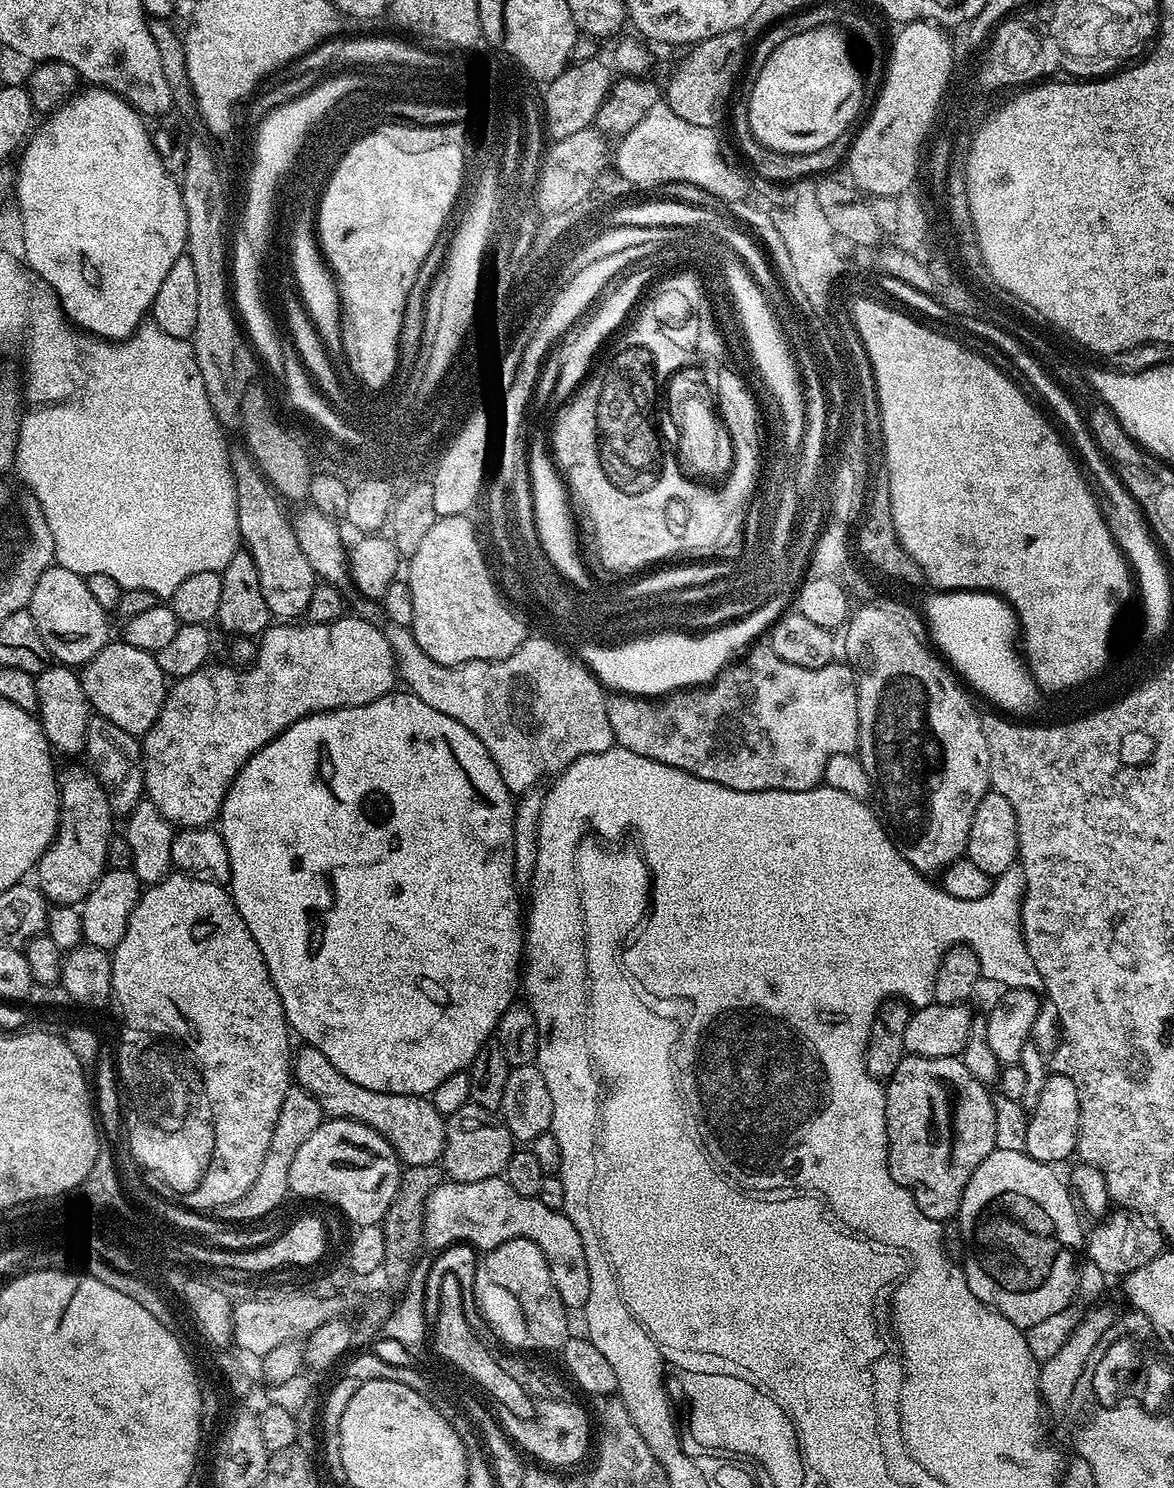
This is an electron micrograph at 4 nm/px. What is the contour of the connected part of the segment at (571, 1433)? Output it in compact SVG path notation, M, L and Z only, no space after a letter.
M568 1398L545 1400L537 1407L535 1416L522 1420L517 1416L508 1416L502 1427L508 1433L513 1444L525 1457L533 1456L537 1465L549 1470L562 1470L576 1464L588 1452L588 1439L592 1428L588 1425L588 1416L580 1404L571 1404Z

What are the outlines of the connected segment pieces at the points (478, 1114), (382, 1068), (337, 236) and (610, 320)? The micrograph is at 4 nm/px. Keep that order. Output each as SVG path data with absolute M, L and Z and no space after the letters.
M470 1102L462 1106L462 1110L454 1110L454 1114L446 1117L444 1129L446 1130L446 1142L442 1157L442 1172L449 1181L482 1182L486 1178L500 1176L507 1168L514 1151L514 1141L504 1121L493 1115L489 1109Z
M393 690L393 691L391 691L391 692L389 692L389 693L388 693L388 695L386 695L386 696L383 696L383 697L382 697L382 698L378 698L378 699L377 699L377 700L375 700L375 701L374 701L374 702L370 702L370 703L369 703L369 704L367 704L367 705L366 705L366 706L350 706L350 707L349 707L349 708L335 708L335 709L334 709L334 710L333 710L333 711L332 711L332 712L315 712L315 713L314 713L314 715L312 715L312 716L307 716L307 717L306 717L306 718L302 718L302 719L301 719L301 720L299 720L299 721L298 721L298 722L294 722L294 723L293 723L293 724L291 724L291 726L289 726L289 727L288 727L288 729L287 729L287 730L285 730L285 731L284 731L284 732L283 732L283 733L282 733L282 734L278 734L278 735L277 735L277 736L275 736L275 738L273 738L273 740L271 740L271 741L270 741L270 742L269 742L269 743L268 743L268 744L267 744L267 745L266 745L266 746L262 746L262 747L261 747L261 748L260 748L260 749L258 749L258 751L257 751L257 752L256 752L256 753L254 753L254 755L252 755L252 756L251 756L251 757L250 757L250 759L248 759L248 760L247 760L247 761L246 761L246 762L245 762L245 763L244 763L244 765L243 765L243 766L242 766L242 770L241 770L241 771L240 771L240 772L239 772L239 773L238 773L238 775L236 775L236 777L235 777L235 778L234 778L234 782L233 782L233 783L232 783L232 785L231 785L231 786L230 786L230 790L229 790L229 791L228 791L228 793L227 793L227 794L226 794L226 798L225 798L225 799L224 799L224 801L223 801L223 802L222 802L222 806L221 806L221 807L220 807L220 814L219 814L219 817L218 817L218 831L219 831L219 834L220 834L220 836L221 836L221 838L222 838L222 839L224 839L224 841L225 841L225 842L226 842L226 854L230 854L230 891L231 891L231 894L232 894L232 901L233 901L233 902L234 902L234 906L235 906L235 907L236 907L236 909L237 909L237 910L238 910L238 914L242 914L242 922L246 922L246 930L250 930L250 934L251 934L251 935L252 935L252 937L253 937L253 938L254 938L254 942L258 942L258 950L262 950L262 958L263 958L263 959L264 959L264 961L265 961L265 962L266 962L266 966L267 966L267 967L268 967L268 973L269 973L269 974L270 974L270 978L271 978L271 979L272 979L272 981L273 981L273 982L274 982L274 986L275 986L275 987L276 987L276 989L277 989L277 990L278 990L278 998L279 998L279 999L280 999L280 1001L281 1001L281 1002L282 1002L282 1006L283 1006L283 1007L284 1007L284 1017L285 1017L285 1018L287 1018L287 1019L288 1019L288 1026L289 1026L289 1029L291 1029L291 1031L292 1031L292 1032L293 1032L293 1033L295 1033L295 1035L296 1035L296 1032L297 1032L297 1034L298 1034L298 1035L300 1035L300 1036L301 1036L301 1038L302 1038L302 1039L304 1039L304 1041L303 1041L303 1043L304 1043L304 1044L305 1044L305 1045L307 1045L307 1047L310 1047L310 1048L313 1048L313 1049L314 1049L314 1050L322 1050L322 1054L326 1054L326 1058L330 1058L330 1066L334 1066L334 1067L335 1067L335 1068L337 1068L337 1070L339 1070L339 1071L340 1071L340 1072L341 1072L341 1073L342 1073L342 1074L346 1074L346 1078L350 1078L350 1082L358 1082L358 1086L366 1086L366 1090L378 1090L378 1091L379 1091L379 1092L381 1092L381 1093L382 1093L382 1094L402 1094L402 1095L403 1095L403 1096L422 1096L422 1097L427 1097L427 1096L428 1096L428 1095L429 1095L429 1094L431 1094L431 1093L432 1093L432 1091L433 1091L433 1090L435 1090L435 1088L437 1088L437 1087L438 1087L438 1086L439 1086L439 1085L440 1085L440 1084L441 1084L441 1083L442 1083L442 1082L443 1082L443 1080L444 1080L444 1079L446 1079L446 1078L450 1078L450 1074L458 1074L458 1073L459 1073L459 1072L462 1072L462 1071L465 1071L465 1070L466 1070L466 1069L467 1069L467 1068L468 1068L468 1067L470 1067L470 1066L471 1066L471 1065L472 1065L472 1059L473 1059L473 1058L474 1058L474 1054L478 1054L478 1050L482 1050L482 1046L483 1046L483 1045L484 1045L484 1044L486 1044L486 1043L489 1043L489 1041L491 1041L491 1040L492 1040L492 1039L493 1039L493 1036L494 1036L494 1033L495 1033L495 1030L496 1030L496 1027L497 1027L497 1026L498 1026L498 1018L502 1018L502 1014L506 1014L506 1010L507 1010L507 1009L508 1009L508 1007L509 1007L509 1006L511 1006L511 1005L512 1005L512 1003L514 1003L514 1001L515 1001L515 1000L516 1000L516 999L517 999L517 996L518 996L518 989L519 989L519 988L520 988L520 987L521 987L521 984L522 984L522 957L523 957L523 956L524 956L524 955L525 955L525 952L526 952L526 928L525 928L525 925L524 925L524 924L523 924L523 923L522 923L522 908L521 908L521 912L520 912L520 896L519 896L519 894L518 894L518 893L516 893L516 891L518 891L518 885L517 885L517 883L516 883L516 875L515 875L515 874L514 874L514 830L513 830L513 829L512 829L512 817L513 817L513 815L514 815L514 796L513 796L513 793L511 793L511 792L509 792L509 790L508 790L508 787L507 787L507 786L506 786L506 782L502 782L502 774L498 774L498 766L494 766L494 758L490 758L490 754L489 754L489 753L488 753L488 751L487 751L487 750L486 750L486 746L482 746L482 742L481 742L481 741L480 741L480 739L478 739L478 737L476 737L476 734L475 734L475 732L471 732L471 731L470 731L470 730L466 730L466 726L462 726L462 722L454 722L454 718L449 718L449 716L447 716L447 714L442 714L442 713L440 713L440 711L438 711L438 710L434 710L434 706L426 706L426 702L422 702L422 698L418 698L418 697L417 697L417 696L413 696L413 695L412 695L412 693L411 693L411 692L409 692L409 691L407 691L407 690Z
M371 137L364 140L363 144L357 144L354 151L347 156L341 170L338 171L329 188L329 192L325 200L322 201L321 210L321 226L322 226L322 246L330 257L330 264L334 271L338 274L339 285L342 286L342 302L340 303L340 319L338 321L338 340L342 345L342 355L354 376L364 376L368 380L369 385L384 383L388 374L392 370L393 356L398 349L401 349L402 341L400 331L404 325L404 307L408 301L410 290L416 284L416 275L422 266L422 262L426 258L426 254L430 254L430 250L434 246L434 242L445 231L444 223L448 220L452 208L457 207L455 200L456 186L459 180L465 176L466 152L465 149L437 149L433 152L425 152L424 156L409 156L403 152L392 148L392 144L388 143L388 139L380 137Z
M648 266L639 267L627 273L615 287L603 293L597 304L585 315L585 318L569 327L569 330L564 334L561 343L563 346L560 350L560 370L552 390L552 400L556 406L566 404L576 394L580 385L589 375L590 362L596 354L595 351L621 326L628 312L630 311L630 314L633 311L632 306L646 284L653 283L653 270L644 267Z

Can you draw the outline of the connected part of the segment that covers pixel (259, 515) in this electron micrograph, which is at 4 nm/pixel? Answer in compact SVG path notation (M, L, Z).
M229 447L228 457L230 470L236 479L234 490L238 530L243 547L254 558L254 566L258 566L258 586L262 586L262 598L266 598L266 606L273 617L284 622L295 621L308 611L310 594L314 594L318 583L317 574L306 554L302 554L302 546L298 546L293 521L284 513L285 505L281 497L276 495L272 485L260 473L247 448Z

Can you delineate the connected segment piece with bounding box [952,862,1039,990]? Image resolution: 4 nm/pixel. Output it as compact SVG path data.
M1020 863L1011 864L1001 876L995 877L988 893L982 898L952 898L952 904L960 904L960 936L956 944L967 944L978 954L980 974L985 981L1001 984L1001 989L1031 988L1039 983L1038 966L1030 958L1030 950L1024 941L1020 926L1020 905L1024 902L1026 878Z

